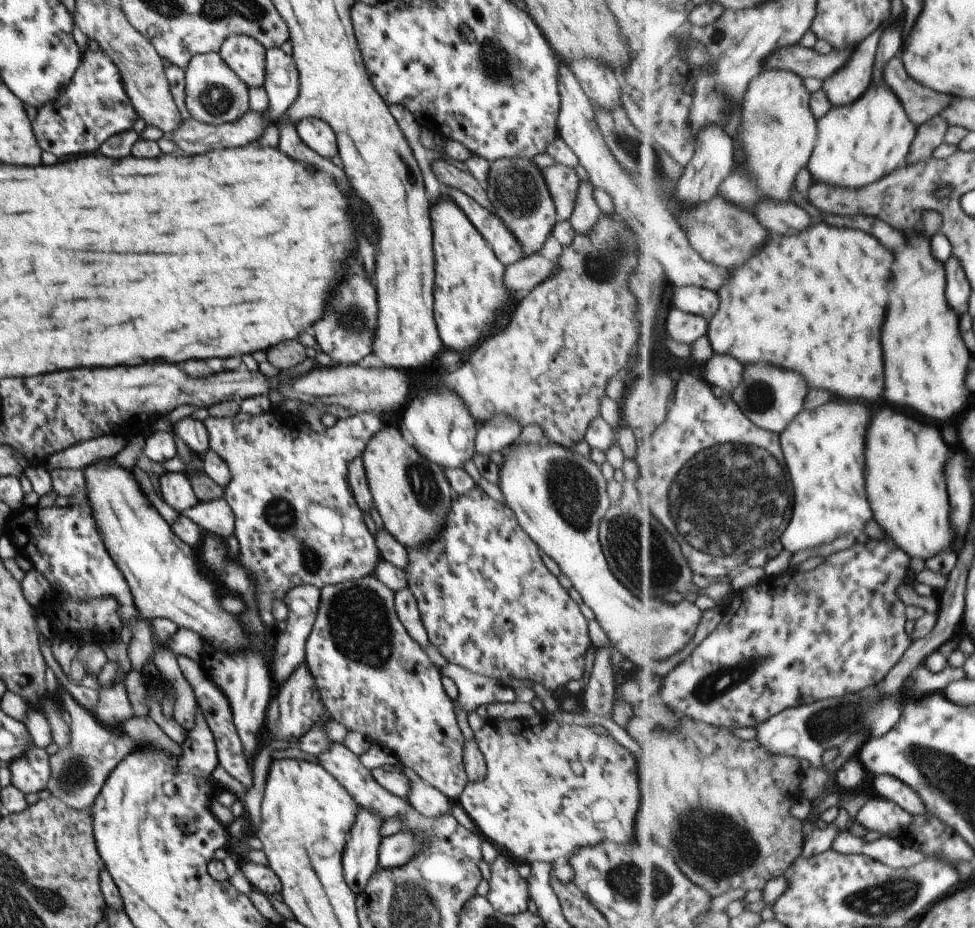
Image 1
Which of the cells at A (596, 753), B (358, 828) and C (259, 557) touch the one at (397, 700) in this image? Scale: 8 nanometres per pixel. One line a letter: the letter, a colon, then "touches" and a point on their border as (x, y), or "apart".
A: touches (460, 791)
B: apart
C: touches (345, 580)

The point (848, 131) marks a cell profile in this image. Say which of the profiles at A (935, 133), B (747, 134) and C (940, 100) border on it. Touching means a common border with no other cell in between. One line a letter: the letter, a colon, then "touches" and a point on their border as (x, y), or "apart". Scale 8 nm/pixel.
A: touches (911, 146)
B: touches (816, 143)
C: touches (902, 105)

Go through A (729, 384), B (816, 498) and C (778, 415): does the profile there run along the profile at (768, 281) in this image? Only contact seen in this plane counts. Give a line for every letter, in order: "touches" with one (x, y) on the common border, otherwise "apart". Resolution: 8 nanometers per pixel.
A: touches (732, 356)
B: touches (853, 400)
C: touches (782, 367)

